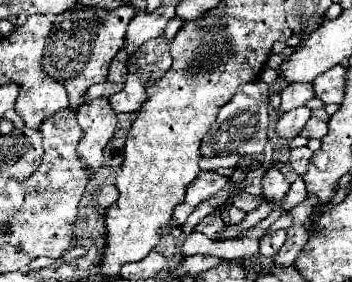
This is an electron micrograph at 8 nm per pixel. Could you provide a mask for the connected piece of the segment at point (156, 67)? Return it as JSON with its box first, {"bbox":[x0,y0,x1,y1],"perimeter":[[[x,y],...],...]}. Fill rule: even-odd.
{"bbox":[109,36,171,112],"perimeter":[[[159,36],[153,38],[153,42],[145,42],[145,46],[139,46],[139,50],[129,56],[129,76],[125,80],[125,88],[109,98],[115,112],[137,112],[143,106],[147,98],[145,88],[153,80],[161,78],[161,74],[165,74],[171,66],[169,46],[171,40]]]}

